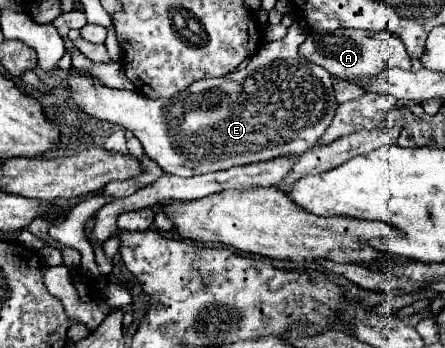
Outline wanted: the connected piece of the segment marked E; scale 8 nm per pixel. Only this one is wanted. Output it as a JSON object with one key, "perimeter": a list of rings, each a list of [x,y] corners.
{"perimeter":[[[302,20],[294,22],[290,28],[288,28],[288,34],[278,40],[278,42],[266,42],[248,62],[248,66],[240,72],[234,72],[230,76],[222,76],[222,78],[210,78],[210,80],[198,80],[194,82],[190,88],[182,90],[180,94],[176,94],[174,98],[170,100],[154,100],[154,98],[148,98],[144,94],[138,94],[138,92],[132,92],[132,90],[112,90],[112,88],[106,88],[102,86],[98,80],[90,78],[90,76],[84,76],[84,74],[78,74],[78,72],[72,72],[68,82],[70,82],[70,90],[72,90],[72,98],[74,98],[74,104],[78,108],[82,108],[84,112],[88,112],[90,116],[98,118],[98,120],[108,120],[108,122],[114,122],[114,124],[120,124],[124,126],[126,130],[134,132],[134,136],[142,142],[144,146],[144,152],[146,156],[150,156],[158,166],[164,166],[164,172],[170,172],[170,174],[178,174],[178,176],[194,176],[194,174],[206,174],[206,172],[214,172],[214,170],[228,170],[232,166],[242,166],[242,164],[254,164],[254,162],[266,162],[266,160],[274,160],[274,158],[300,158],[304,152],[312,150],[318,146],[318,140],[322,138],[322,134],[326,132],[326,128],[330,126],[334,114],[336,114],[336,108],[338,108],[338,102],[336,102],[336,96],[332,92],[332,78],[330,74],[322,68],[322,66],[316,66],[312,62],[308,62],[306,58],[298,56],[298,46],[306,40],[306,24]]]}

